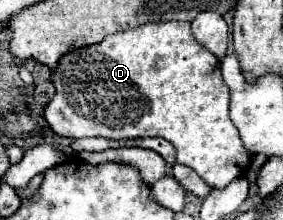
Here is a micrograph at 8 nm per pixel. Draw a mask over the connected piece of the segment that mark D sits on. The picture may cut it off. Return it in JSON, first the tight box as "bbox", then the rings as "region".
{"bbox":[44,22,252,188],"region":[[[152,22],[112,34],[98,44],[72,50],[70,54],[64,54],[56,70],[52,70],[52,84],[56,94],[46,104],[44,118],[58,136],[104,136],[112,140],[160,136],[174,144],[178,152],[176,162],[196,170],[196,174],[212,188],[228,186],[234,178],[246,174],[250,166],[252,156],[246,154],[238,130],[228,116],[230,94],[220,74],[220,60],[194,42],[190,22]]]}

